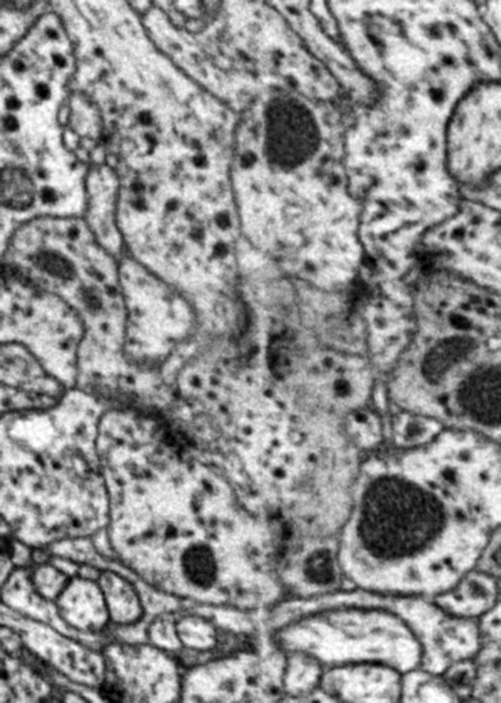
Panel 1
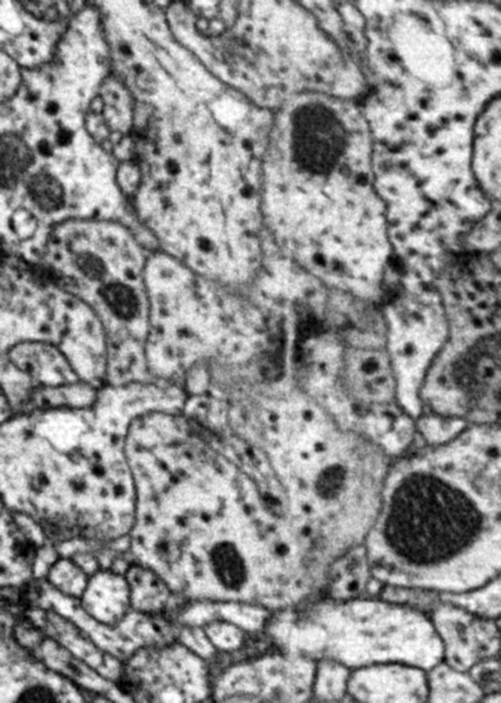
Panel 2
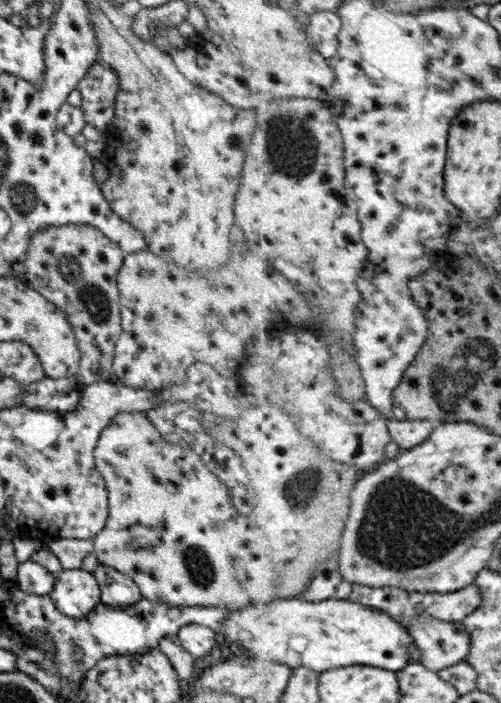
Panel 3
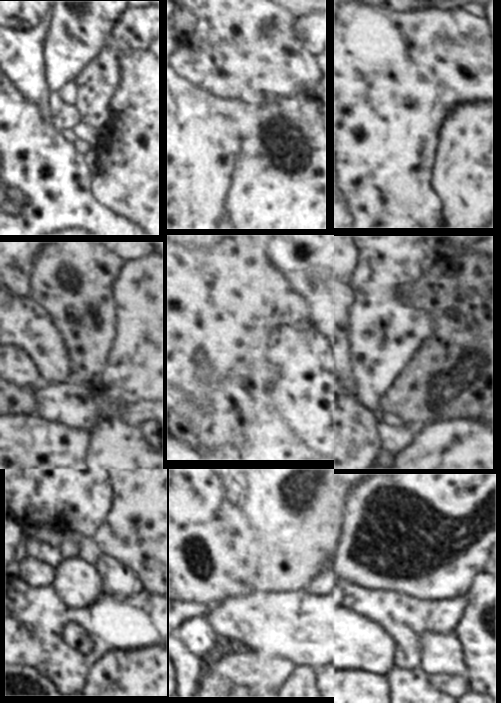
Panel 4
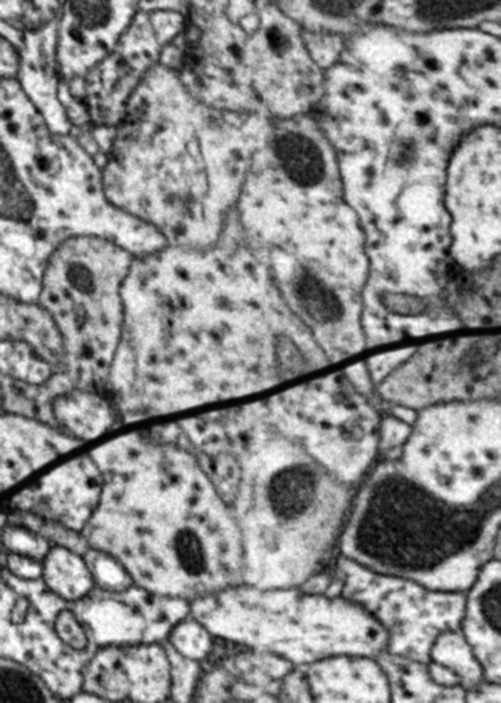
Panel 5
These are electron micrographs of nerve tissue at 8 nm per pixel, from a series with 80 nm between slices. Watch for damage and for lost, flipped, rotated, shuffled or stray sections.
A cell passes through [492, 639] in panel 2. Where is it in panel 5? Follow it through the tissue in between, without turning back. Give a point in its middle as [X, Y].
[453, 649]

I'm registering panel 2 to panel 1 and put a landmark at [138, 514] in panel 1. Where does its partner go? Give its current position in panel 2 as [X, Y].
[166, 513]

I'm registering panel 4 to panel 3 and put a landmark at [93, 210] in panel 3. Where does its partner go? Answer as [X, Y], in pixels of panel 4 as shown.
[85, 211]

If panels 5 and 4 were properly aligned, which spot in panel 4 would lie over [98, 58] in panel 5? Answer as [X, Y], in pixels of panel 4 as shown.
[89, 55]

